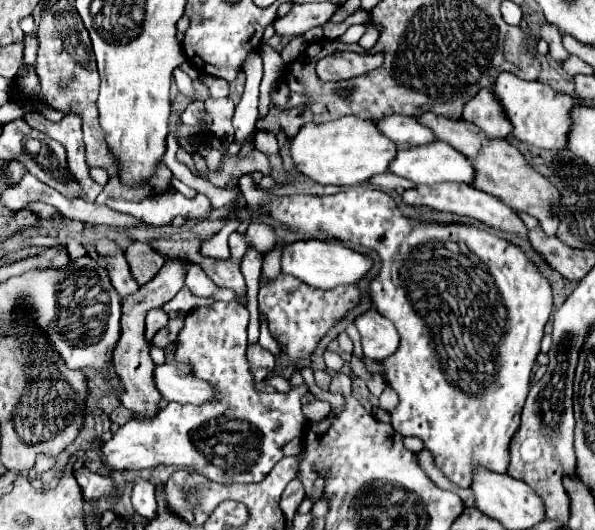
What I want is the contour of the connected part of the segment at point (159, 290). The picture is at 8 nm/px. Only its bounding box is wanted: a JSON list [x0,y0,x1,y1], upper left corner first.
[114,257,190,421]

